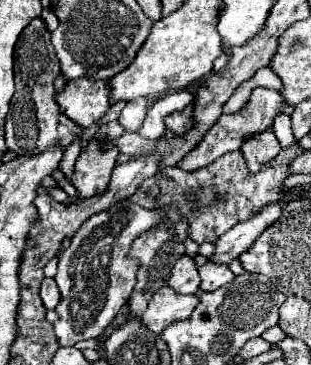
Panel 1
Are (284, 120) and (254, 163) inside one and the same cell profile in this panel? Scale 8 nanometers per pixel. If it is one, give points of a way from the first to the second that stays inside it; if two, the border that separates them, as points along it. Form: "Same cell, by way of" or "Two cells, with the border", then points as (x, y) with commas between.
Two cells, with the border (272, 130), (274, 131), (278, 141), (281, 143), (282, 149)

